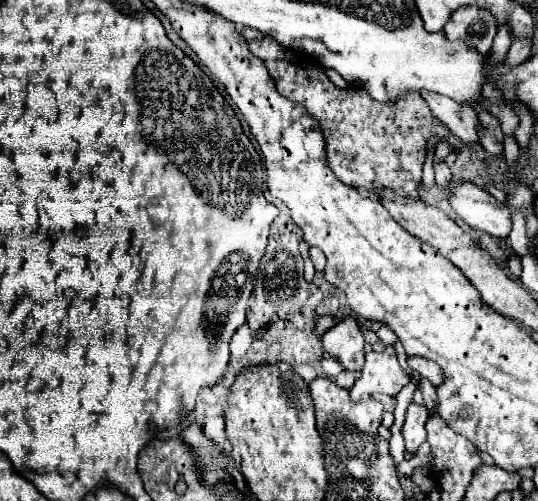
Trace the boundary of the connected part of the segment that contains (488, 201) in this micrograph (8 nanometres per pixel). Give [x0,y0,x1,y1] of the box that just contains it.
[450,183,512,239]

